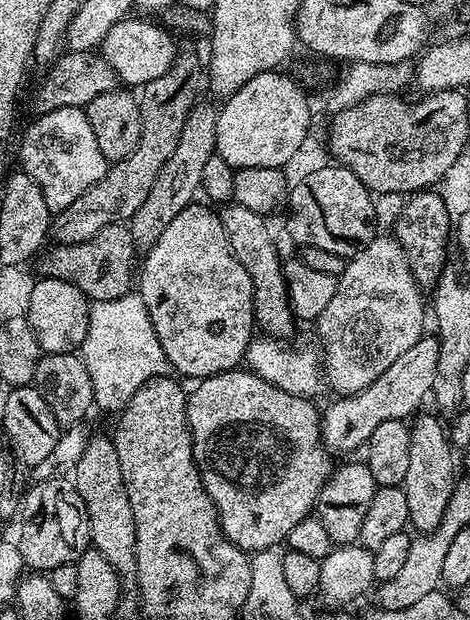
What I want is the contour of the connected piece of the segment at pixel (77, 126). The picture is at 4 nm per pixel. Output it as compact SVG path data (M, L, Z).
M81 107L45 110L39 117L37 122L29 124L20 142L20 162L24 165L21 167L42 188L49 211L59 212L70 208L86 188L98 184L110 163L102 156L87 113Z

